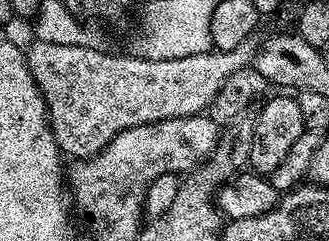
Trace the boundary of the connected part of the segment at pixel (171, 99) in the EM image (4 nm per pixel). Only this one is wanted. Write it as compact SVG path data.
M36 40L33 48L27 49L28 65L30 72L34 74L36 85L40 88L40 92L44 95L44 101L48 106L48 122L52 126L52 133L56 138L56 144L60 147L61 153L72 155L72 158L91 158L98 155L106 145L113 140L118 134L122 134L124 130L130 130L136 126L143 124L153 124L154 122L162 122L172 118L182 118L183 116L198 116L205 110L211 109L212 100L222 90L222 86L226 86L226 82L230 78L230 74L234 74L238 70L249 67L255 61L258 51L257 45L252 40L242 42L242 46L238 46L229 52L218 52L209 50L202 54L194 54L190 58L174 58L173 60L148 60L145 56L139 54L131 54L132 56L119 56L116 52L103 52L100 48L92 48L88 44L59 44L58 42L46 42L45 40Z

